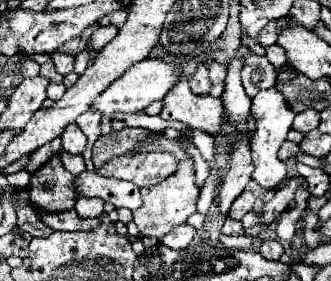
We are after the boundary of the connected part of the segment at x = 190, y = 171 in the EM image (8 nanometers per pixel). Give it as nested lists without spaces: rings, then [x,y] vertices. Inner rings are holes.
[[[160,134],[158,140],[156,140],[156,136],[148,136],[148,140],[142,142],[142,144],[138,144],[132,152],[156,152],[156,150],[174,154],[178,158],[178,172],[174,176],[166,178],[162,184],[156,184],[152,188],[142,188],[142,200],[144,200],[144,204],[142,204],[142,208],[138,208],[134,212],[134,224],[138,226],[138,230],[142,232],[142,236],[154,236],[154,238],[160,240],[174,226],[184,224],[186,218],[196,212],[196,202],[198,202],[198,194],[200,192],[198,192],[198,186],[194,182],[194,160],[182,150],[182,146],[180,146],[178,140],[170,140],[164,134]]]

